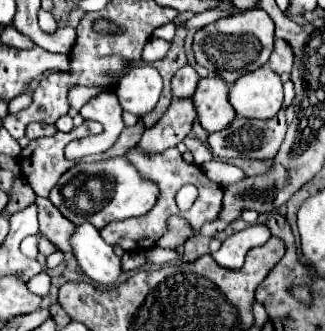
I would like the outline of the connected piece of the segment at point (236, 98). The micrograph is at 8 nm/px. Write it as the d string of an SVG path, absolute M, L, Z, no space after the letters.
M260 67L230 87L230 103L240 117L272 119L282 109L282 81L270 67Z

